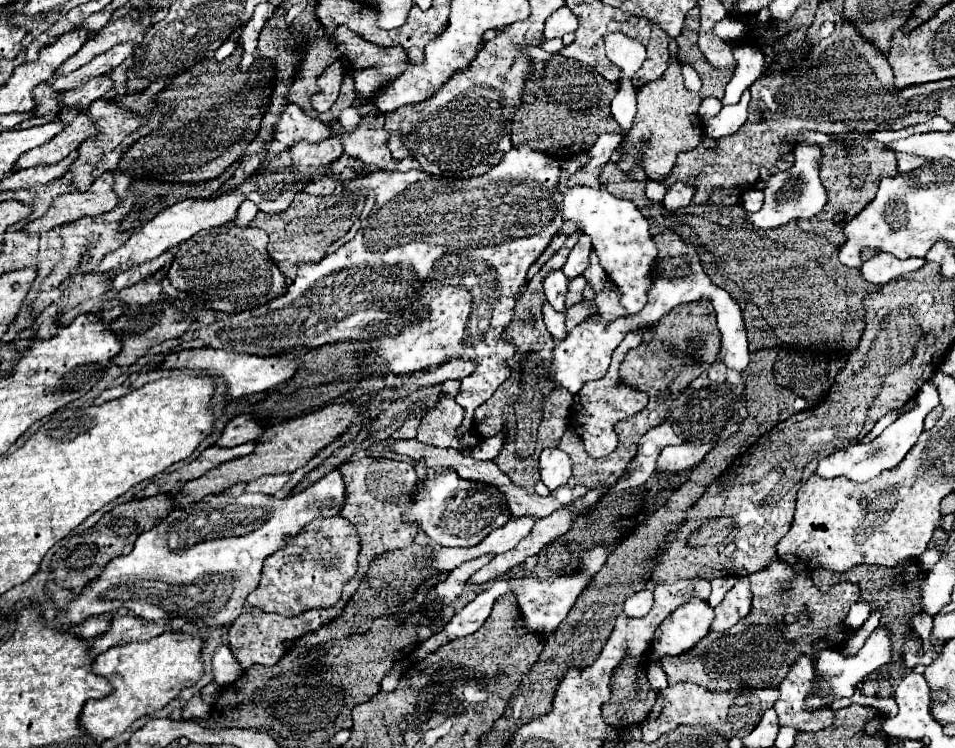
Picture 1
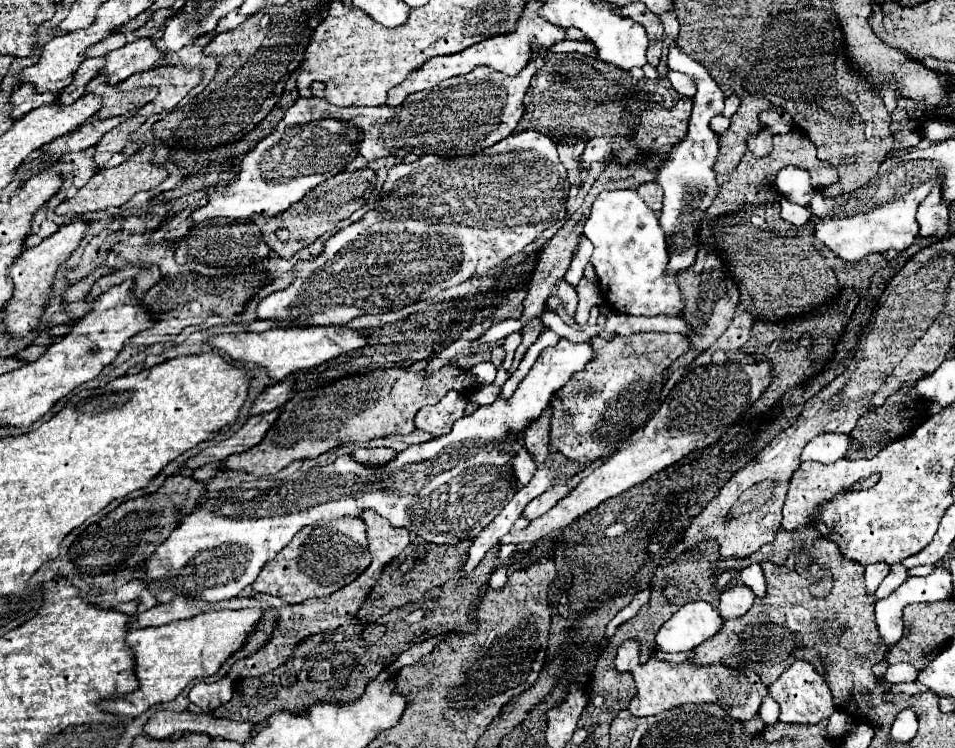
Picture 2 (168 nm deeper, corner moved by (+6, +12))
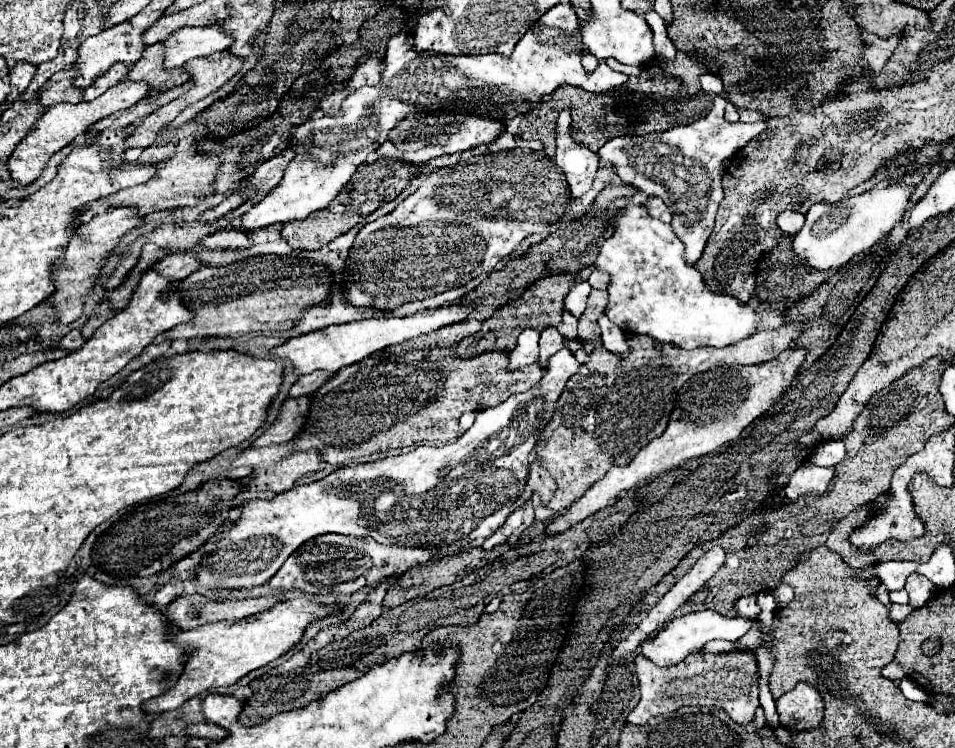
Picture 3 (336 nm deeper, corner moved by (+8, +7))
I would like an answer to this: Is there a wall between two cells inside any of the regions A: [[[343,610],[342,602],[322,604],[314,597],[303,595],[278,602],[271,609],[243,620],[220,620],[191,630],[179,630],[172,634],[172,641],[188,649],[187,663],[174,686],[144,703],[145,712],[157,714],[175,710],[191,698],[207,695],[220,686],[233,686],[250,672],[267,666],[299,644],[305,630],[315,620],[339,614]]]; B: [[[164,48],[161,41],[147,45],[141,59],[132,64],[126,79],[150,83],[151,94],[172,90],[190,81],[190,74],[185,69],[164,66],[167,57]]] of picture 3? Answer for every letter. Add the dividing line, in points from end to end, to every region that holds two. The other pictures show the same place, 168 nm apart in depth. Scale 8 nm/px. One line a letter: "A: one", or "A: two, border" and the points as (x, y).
A: one
B: one

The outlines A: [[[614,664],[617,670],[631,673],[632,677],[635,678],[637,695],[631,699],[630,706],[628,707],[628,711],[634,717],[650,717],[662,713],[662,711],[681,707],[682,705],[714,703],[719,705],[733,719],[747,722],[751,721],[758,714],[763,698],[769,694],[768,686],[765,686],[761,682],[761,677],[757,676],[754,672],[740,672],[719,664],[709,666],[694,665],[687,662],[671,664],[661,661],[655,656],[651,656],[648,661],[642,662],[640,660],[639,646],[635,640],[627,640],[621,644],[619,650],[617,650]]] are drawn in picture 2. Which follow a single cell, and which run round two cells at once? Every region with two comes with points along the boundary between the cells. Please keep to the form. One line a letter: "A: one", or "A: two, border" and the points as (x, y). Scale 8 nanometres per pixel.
A: one

